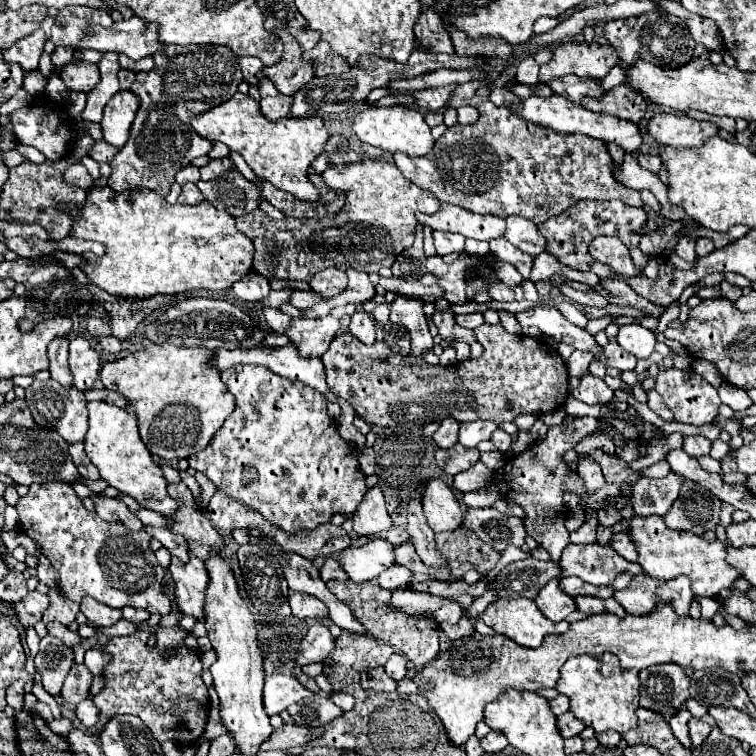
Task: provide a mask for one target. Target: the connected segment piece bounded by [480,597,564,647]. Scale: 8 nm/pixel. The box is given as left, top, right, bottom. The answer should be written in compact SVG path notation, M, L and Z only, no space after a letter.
M498 599L494 603L490 603L486 607L486 611L480 615L480 621L484 621L488 627L492 627L496 633L506 635L508 639L516 641L522 647L540 647L544 637L548 633L560 633L560 627L564 629L564 625L560 623L552 623L550 619L546 619L540 609L536 607L534 601L530 599Z

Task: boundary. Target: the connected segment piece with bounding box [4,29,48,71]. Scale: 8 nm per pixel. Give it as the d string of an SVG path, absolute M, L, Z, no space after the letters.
M42 29L34 31L30 37L14 43L10 49L4 51L4 59L8 63L18 63L24 71L36 71L38 69L38 59L44 51L48 37Z

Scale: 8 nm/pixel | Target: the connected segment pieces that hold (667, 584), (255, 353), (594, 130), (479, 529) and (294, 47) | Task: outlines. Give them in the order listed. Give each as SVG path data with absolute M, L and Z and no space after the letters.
M634 575L630 585L622 591L614 591L614 599L630 613L630 615L646 615L650 613L658 601L670 603L678 615L688 615L690 607L690 579L686 575L660 581L652 579L650 575Z
M284 345L284 347L254 347L254 349L232 349L232 351L228 351L228 349L216 349L214 355L210 357L210 365L216 367L218 371L228 369L228 367L234 367L234 365L242 365L242 363L248 363L248 365L264 365L270 371L274 371L274 373L278 373L282 377L294 379L294 381L302 381L302 383L306 383L308 387L312 387L312 389L316 389L320 393L328 391L322 359L320 357L302 359L302 357L298 357L294 345Z
M550 95L550 97L528 97L522 99L520 105L506 105L512 111L520 113L520 117L524 117L526 121L538 123L542 127L550 127L558 133L582 133L588 137L596 137L596 139L606 139L612 141L616 145L620 145L624 151L636 151L642 145L642 135L636 123L626 123L624 119L614 119L612 115L598 115L592 111L586 111L582 105L574 105L572 101L560 97L560 95Z
M492 507L468 509L464 527L472 529L484 543L494 547L496 551L504 551L508 545L522 547L526 537L526 529L520 517L498 513Z
M280 31L278 35L284 41L284 57L278 65L266 67L264 75L278 87L280 93L294 95L316 77L314 65L310 61L304 61L300 43L288 31Z

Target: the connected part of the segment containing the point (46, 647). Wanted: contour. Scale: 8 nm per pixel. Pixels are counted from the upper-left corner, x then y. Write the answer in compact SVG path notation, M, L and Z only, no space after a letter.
M46 635L40 641L40 651L36 655L36 669L42 675L44 689L52 697L60 695L62 683L72 665L74 665L74 653L70 647L62 643L62 639Z

